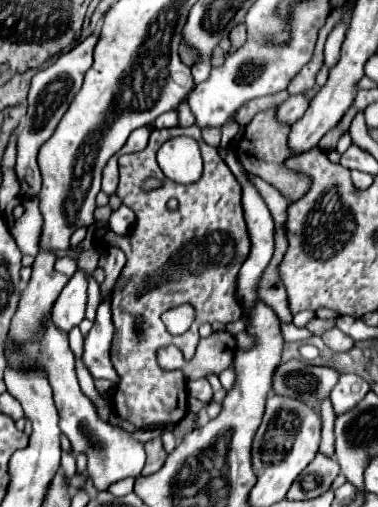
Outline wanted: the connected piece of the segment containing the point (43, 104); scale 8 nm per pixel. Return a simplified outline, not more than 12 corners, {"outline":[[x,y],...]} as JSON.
{"outline":[[98,32],[38,70],[18,124],[16,174],[40,192],[38,150],[92,66]]}

